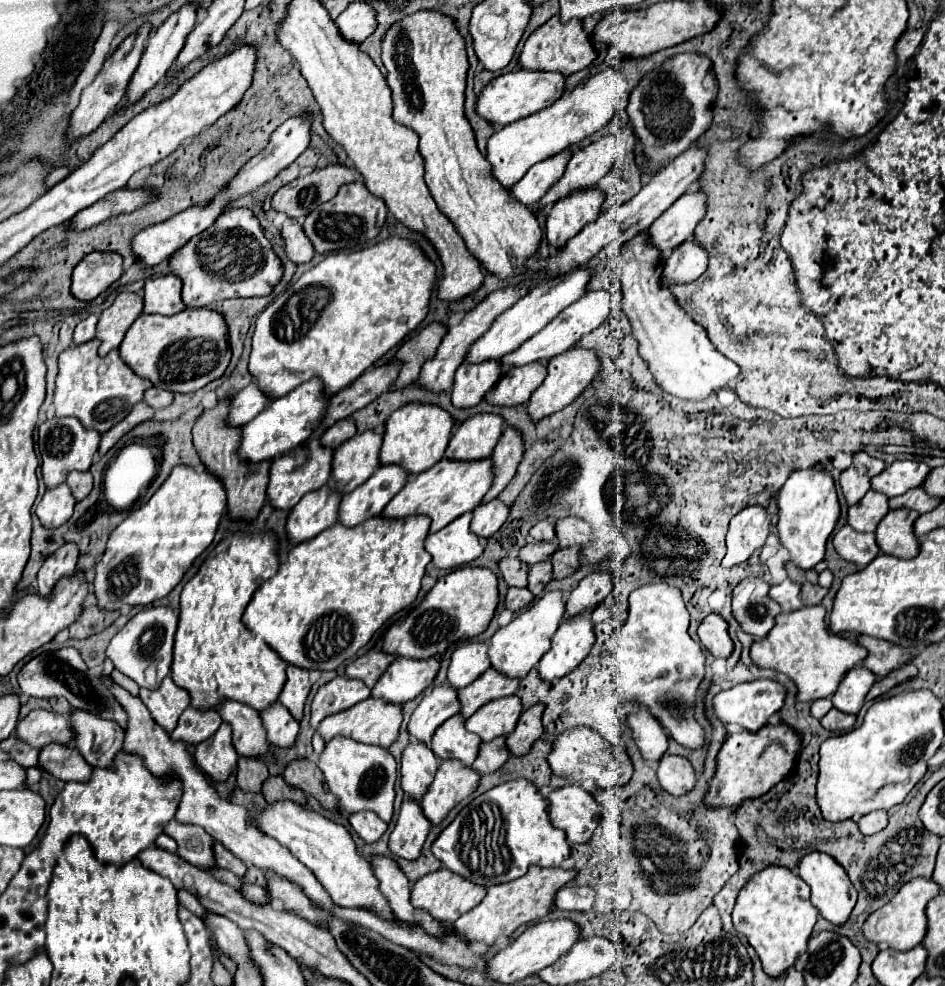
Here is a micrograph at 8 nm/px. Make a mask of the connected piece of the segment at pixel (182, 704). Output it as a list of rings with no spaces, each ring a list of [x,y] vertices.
[[[167,676],[159,688],[155,690],[147,690],[141,688],[139,690],[139,698],[143,700],[143,704],[149,708],[151,716],[155,718],[155,722],[165,728],[167,732],[171,732],[181,716],[181,712],[189,706],[191,696],[189,692],[185,692],[183,688],[179,688],[171,676]]]

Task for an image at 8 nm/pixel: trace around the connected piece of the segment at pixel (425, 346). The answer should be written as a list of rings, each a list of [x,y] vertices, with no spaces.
[[[431,322],[417,336],[409,338],[397,350],[393,360],[401,360],[403,368],[401,368],[401,374],[399,374],[397,382],[393,384],[393,388],[403,388],[405,384],[413,384],[419,378],[423,364],[427,360],[431,360],[431,356],[435,356],[435,352],[439,348],[443,336],[447,334],[447,330],[449,328],[443,322]]]

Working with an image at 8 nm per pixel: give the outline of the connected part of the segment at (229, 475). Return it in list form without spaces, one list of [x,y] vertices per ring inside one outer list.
[[[231,396],[219,400],[215,408],[205,410],[193,428],[193,444],[201,456],[201,462],[215,472],[225,488],[227,488],[227,508],[233,518],[255,518],[259,508],[267,500],[267,480],[271,460],[263,460],[263,464],[247,464],[247,460],[239,458],[239,444],[241,444],[241,426],[229,426],[227,416],[231,408]]]

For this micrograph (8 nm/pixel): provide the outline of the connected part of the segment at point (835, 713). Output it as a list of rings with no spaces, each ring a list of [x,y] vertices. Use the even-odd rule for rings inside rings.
[[[831,708],[823,718],[821,718],[821,726],[825,730],[833,730],[833,732],[847,732],[851,730],[855,724],[855,716],[853,714],[845,714],[839,712],[837,708]]]

